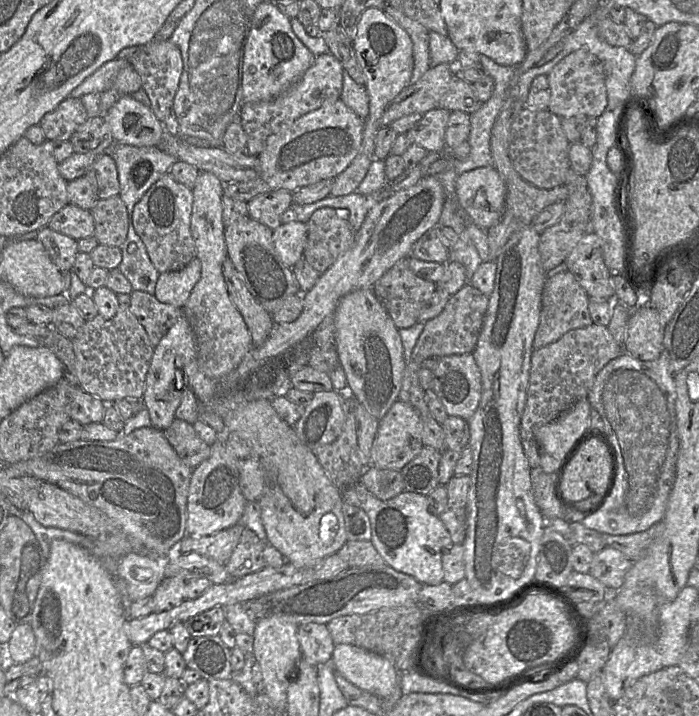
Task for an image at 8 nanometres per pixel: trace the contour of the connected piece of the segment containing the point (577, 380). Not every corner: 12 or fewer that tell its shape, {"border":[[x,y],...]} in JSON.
{"border":[[607,326],[534,349],[520,440],[540,467],[536,428],[587,398],[623,352]]}

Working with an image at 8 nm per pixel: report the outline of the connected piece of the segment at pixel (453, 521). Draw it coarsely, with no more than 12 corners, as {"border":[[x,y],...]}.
{"border":[[454,475],[445,485],[448,503],[439,518],[453,544],[467,529],[470,476]]}

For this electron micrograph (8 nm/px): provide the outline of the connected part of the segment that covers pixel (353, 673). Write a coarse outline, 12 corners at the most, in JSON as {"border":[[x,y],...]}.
{"border":[[351,644],[335,646],[331,664],[379,698],[399,684],[383,656]]}

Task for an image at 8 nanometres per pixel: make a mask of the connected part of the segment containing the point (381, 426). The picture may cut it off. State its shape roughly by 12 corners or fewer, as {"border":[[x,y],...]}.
{"border":[[397,400],[379,420],[370,466],[400,471],[423,446],[418,413]]}

